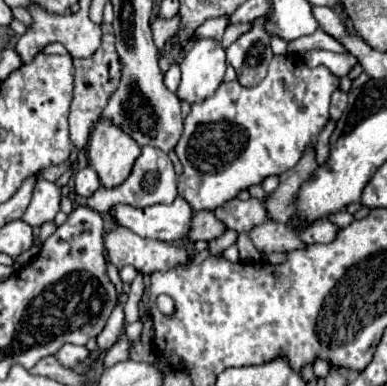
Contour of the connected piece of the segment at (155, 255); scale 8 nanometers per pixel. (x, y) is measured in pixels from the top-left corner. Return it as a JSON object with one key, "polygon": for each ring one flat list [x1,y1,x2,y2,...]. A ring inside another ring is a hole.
{"polygon":[[121,225,105,235,105,247,109,251,109,259,119,269,133,265,139,273,147,275,155,271,169,271,175,265,193,259,193,253,189,253,185,247,155,239,143,239]]}

